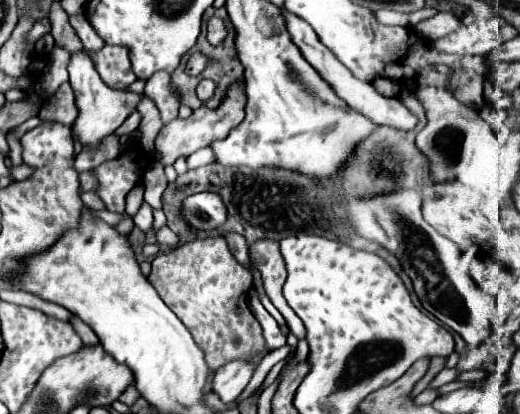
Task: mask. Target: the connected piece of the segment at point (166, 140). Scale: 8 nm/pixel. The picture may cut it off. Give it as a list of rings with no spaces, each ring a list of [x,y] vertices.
[[[238,82],[236,86],[228,88],[228,94],[224,96],[224,102],[220,102],[218,108],[198,108],[198,110],[192,110],[192,114],[186,120],[172,120],[172,122],[164,124],[156,138],[158,160],[164,166],[168,166],[168,164],[174,164],[180,156],[190,156],[192,152],[206,148],[216,140],[226,138],[228,132],[244,120],[244,106],[246,106],[244,82]]]

